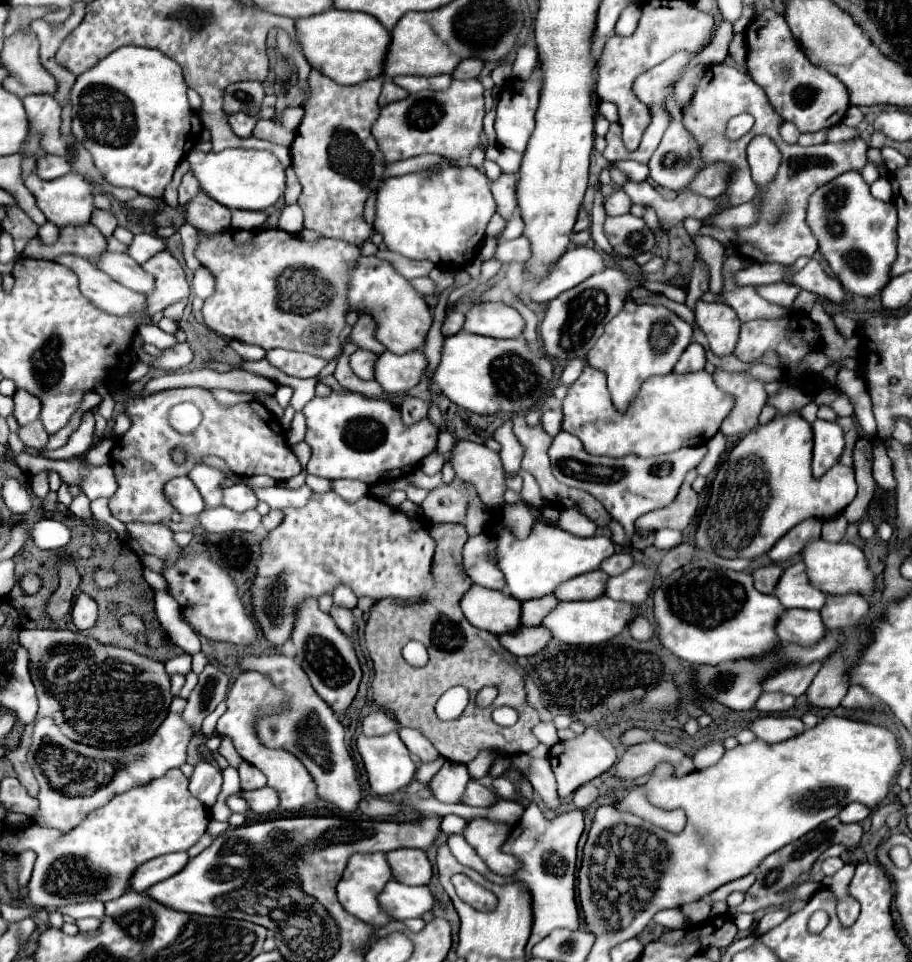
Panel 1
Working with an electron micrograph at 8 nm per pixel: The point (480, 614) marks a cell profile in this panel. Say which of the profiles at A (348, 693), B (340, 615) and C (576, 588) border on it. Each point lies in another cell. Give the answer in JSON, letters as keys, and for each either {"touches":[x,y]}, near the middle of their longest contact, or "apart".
{"A":"apart","B":"apart","C":"apart"}

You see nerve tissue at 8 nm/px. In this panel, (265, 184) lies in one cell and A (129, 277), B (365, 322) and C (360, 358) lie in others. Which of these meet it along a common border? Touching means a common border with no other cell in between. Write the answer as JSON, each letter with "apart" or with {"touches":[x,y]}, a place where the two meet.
{"A":"apart","B":"apart","C":"apart"}

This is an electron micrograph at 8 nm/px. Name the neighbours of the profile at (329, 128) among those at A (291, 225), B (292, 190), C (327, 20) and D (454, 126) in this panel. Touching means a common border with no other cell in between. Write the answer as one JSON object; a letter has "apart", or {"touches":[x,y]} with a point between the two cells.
{"A":{"touches":[302,213]},"B":{"touches":[298,182]},"C":{"touches":[341,83]},"D":{"touches":[375,139]}}

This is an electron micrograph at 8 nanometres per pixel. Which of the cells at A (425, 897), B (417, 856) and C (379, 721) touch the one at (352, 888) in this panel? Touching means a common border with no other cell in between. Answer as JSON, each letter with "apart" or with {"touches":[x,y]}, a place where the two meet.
{"A":{"touches":[381,903]},"B":{"touches":[389,865]},"C":"apart"}

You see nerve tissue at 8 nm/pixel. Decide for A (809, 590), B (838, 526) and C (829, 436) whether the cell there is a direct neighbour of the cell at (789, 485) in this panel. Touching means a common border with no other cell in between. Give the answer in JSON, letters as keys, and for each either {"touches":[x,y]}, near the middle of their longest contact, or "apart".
{"A":"apart","B":{"touches":[832,518]},"C":{"touches":[811,457]}}

